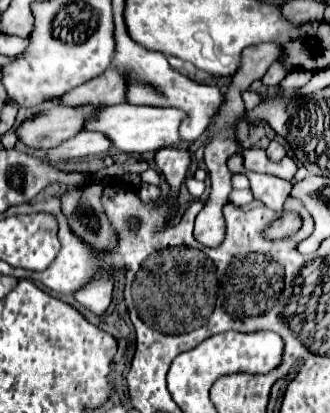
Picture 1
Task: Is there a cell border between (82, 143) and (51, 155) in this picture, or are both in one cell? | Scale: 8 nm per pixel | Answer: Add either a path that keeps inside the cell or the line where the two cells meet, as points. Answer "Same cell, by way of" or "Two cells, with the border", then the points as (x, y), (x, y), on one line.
Same cell, by way of (66, 146)

